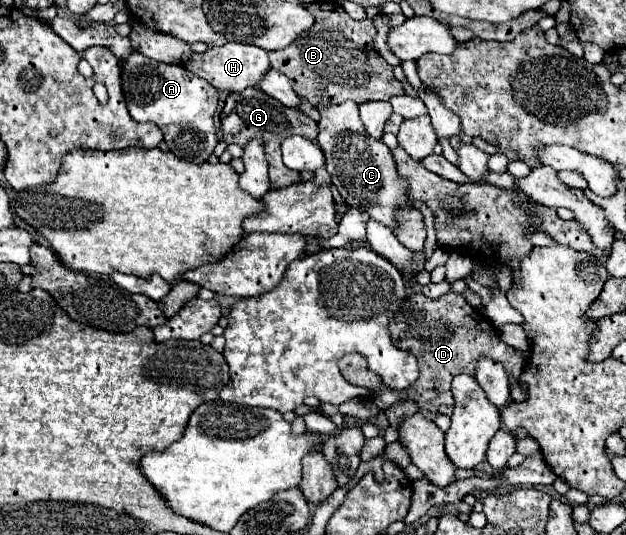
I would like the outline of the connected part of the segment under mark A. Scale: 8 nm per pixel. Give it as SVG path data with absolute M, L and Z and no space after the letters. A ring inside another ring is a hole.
M135 51L123 61L123 93L131 117L135 121L157 123L169 151L179 159L201 165L213 155L219 143L213 121L219 95L205 79L187 71L183 65L159 63Z

